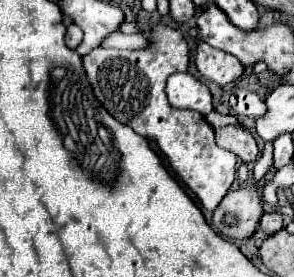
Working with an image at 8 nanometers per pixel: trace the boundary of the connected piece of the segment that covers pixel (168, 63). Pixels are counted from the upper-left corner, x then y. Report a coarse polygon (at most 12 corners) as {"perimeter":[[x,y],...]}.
{"perimeter":[[151,23],[145,49],[93,49],[83,69],[117,121],[155,141],[213,211],[237,157],[199,111],[175,109],[187,71],[179,29]]}

